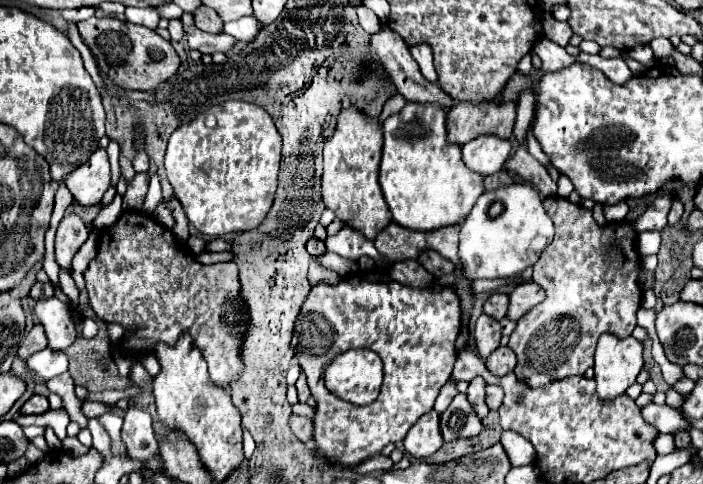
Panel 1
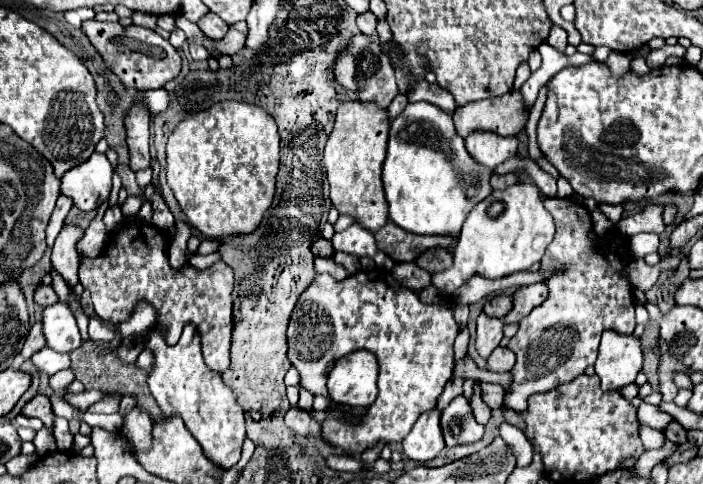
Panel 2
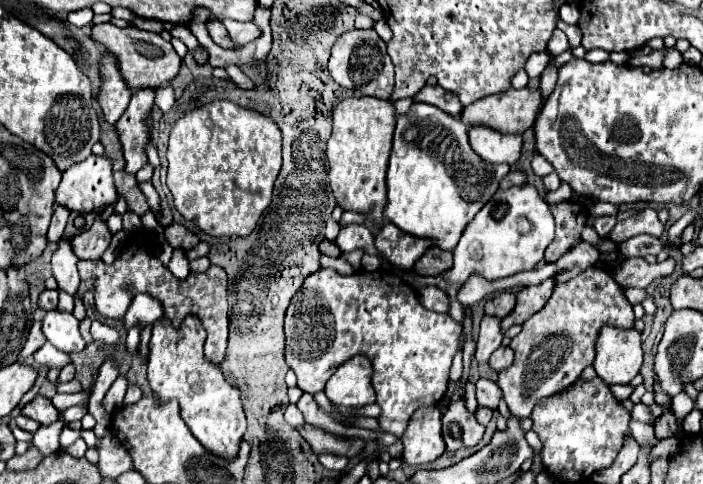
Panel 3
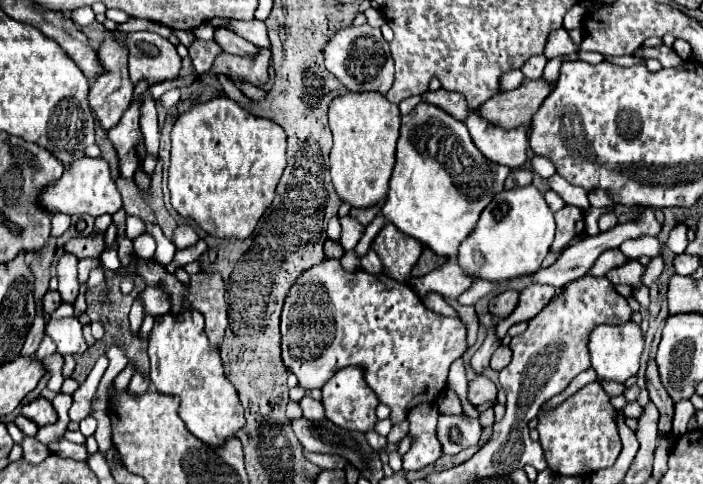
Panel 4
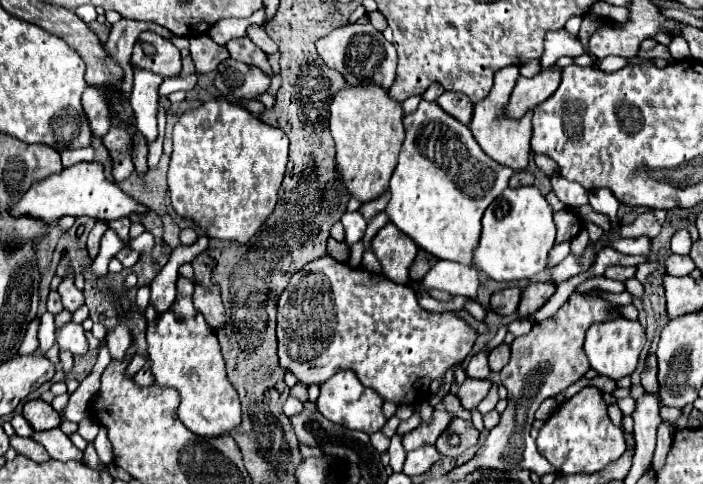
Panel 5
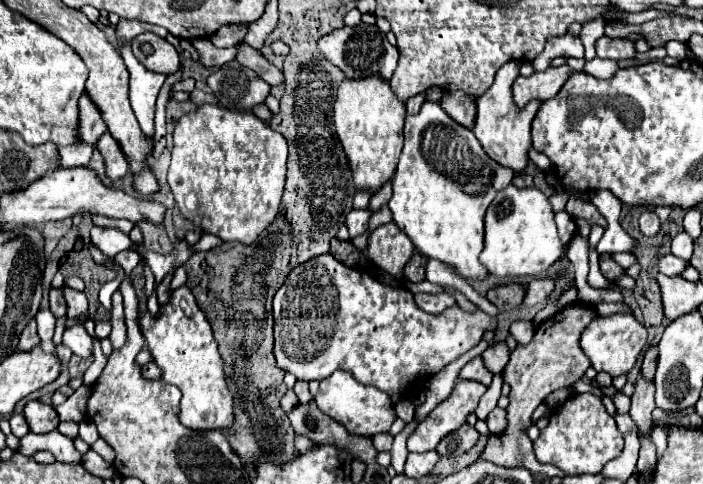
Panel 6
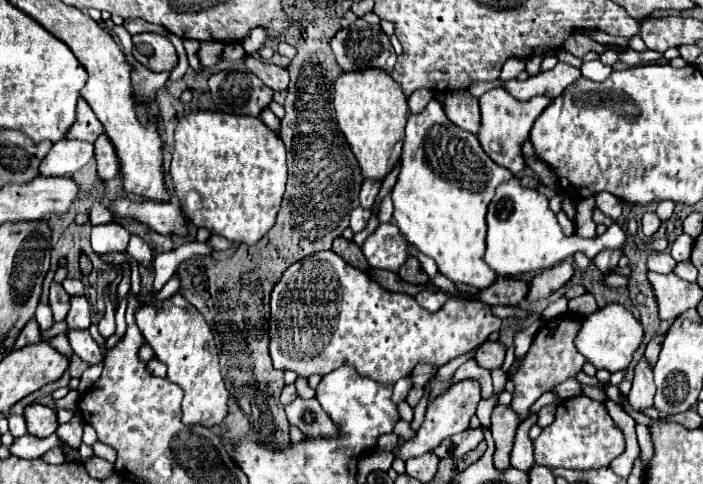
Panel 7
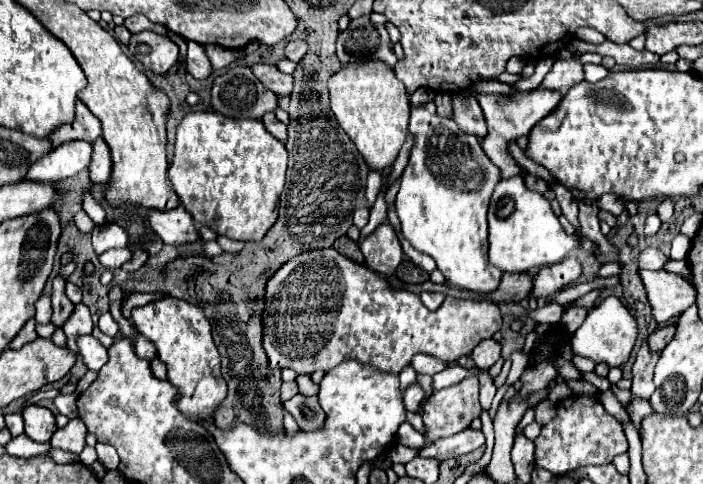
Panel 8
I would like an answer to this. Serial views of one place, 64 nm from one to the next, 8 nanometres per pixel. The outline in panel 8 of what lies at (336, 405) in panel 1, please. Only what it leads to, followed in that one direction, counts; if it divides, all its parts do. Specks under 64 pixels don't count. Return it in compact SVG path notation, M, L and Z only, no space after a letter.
M334 248L302 252L272 274L264 292L262 314L262 346L268 356L270 368L292 368L296 374L312 374L316 370L332 370L344 360L358 360L372 364L378 370L400 374L400 370L412 360L414 354L430 354L444 362L454 362L460 356L468 356L476 344L492 338L502 326L500 308L494 302L466 300L446 296L442 306L430 312L418 294L390 286L386 278L368 270L362 264L352 262Z

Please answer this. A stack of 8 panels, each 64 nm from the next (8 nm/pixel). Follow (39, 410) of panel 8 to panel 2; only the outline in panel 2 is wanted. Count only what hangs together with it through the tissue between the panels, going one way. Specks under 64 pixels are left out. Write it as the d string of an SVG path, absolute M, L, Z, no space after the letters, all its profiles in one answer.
M34 396L24 408L22 408L22 414L28 416L28 418L38 418L42 420L44 426L51 427L52 420L54 420L54 412L52 412L52 404L50 404L50 398L48 396Z

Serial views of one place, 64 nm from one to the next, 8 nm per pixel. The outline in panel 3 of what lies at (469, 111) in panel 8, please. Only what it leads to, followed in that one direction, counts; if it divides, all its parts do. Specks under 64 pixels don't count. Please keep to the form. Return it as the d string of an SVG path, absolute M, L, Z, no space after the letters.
M424 86L416 96L414 96L416 102L426 102L426 104L432 104L456 118L460 118L460 112L464 110L464 106L460 104L458 96L440 88L440 86Z

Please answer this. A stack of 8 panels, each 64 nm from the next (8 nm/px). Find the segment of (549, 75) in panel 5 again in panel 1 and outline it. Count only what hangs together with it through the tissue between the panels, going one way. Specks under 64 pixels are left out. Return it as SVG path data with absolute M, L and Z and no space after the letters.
M502 100L490 102L460 102L448 110L448 140L464 144L476 136L492 134L510 138L516 122L516 102L504 104Z

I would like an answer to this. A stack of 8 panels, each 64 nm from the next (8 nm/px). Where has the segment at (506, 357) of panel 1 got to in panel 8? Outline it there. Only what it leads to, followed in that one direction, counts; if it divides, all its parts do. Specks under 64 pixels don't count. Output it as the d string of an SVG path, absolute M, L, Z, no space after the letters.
M482 340L474 350L472 358L480 370L488 370L500 358L500 344L496 340Z

